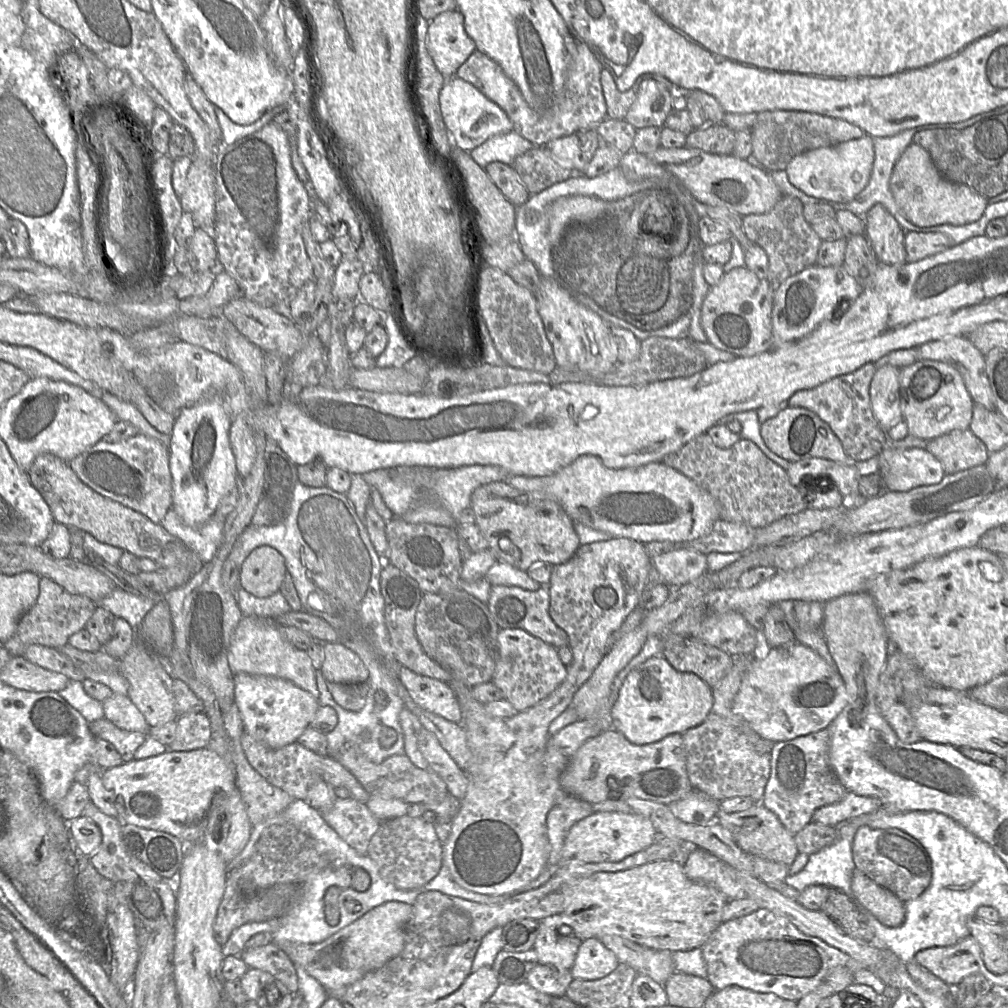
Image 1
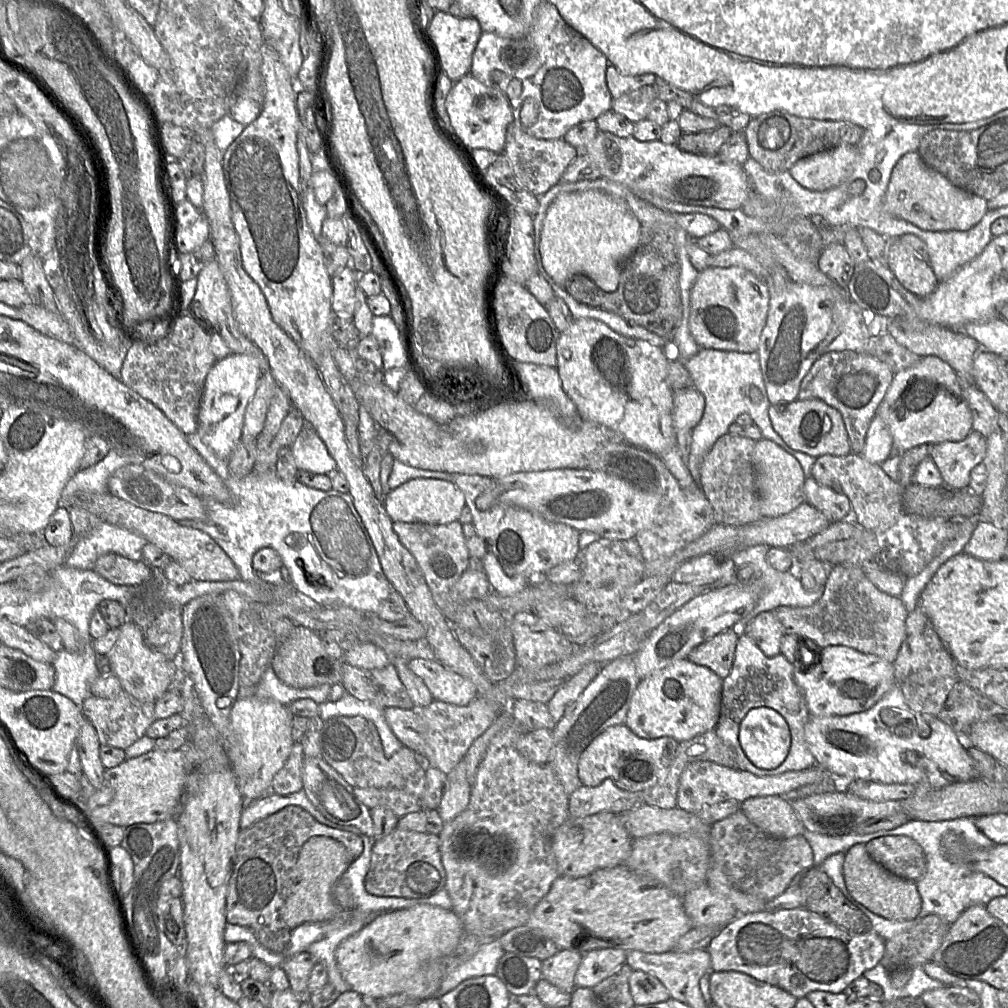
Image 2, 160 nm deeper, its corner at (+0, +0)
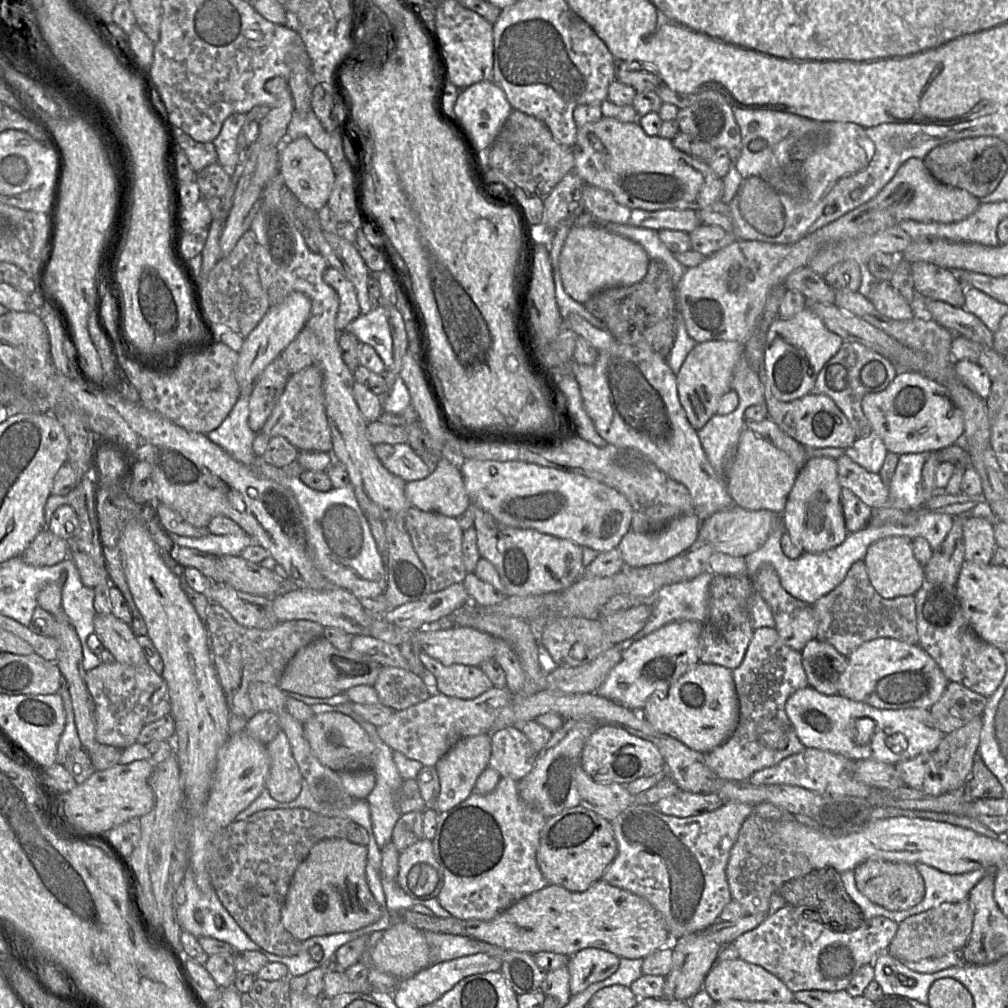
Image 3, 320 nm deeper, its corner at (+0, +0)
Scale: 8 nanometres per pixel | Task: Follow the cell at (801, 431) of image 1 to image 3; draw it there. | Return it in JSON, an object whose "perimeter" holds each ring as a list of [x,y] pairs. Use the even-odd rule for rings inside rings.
{"perimeter":[[[764,366],[759,371],[764,402],[771,419],[786,435],[810,448],[840,448],[846,451],[856,440],[855,432],[844,413],[826,395],[808,394],[792,402],[777,400],[771,393]]]}

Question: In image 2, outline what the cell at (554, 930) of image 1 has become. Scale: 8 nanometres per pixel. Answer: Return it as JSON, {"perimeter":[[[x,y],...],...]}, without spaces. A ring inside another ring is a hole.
{"perimeter":[[[559,949],[555,955],[542,961],[542,978],[557,988],[572,993],[575,988],[575,974],[583,954]]]}

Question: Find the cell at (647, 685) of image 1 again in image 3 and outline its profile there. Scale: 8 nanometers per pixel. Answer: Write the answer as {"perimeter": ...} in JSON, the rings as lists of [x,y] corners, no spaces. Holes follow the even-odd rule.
{"perimeter":[[[699,662],[665,690],[655,691],[639,714],[656,731],[707,753],[725,742],[737,726],[739,702],[732,670]]]}

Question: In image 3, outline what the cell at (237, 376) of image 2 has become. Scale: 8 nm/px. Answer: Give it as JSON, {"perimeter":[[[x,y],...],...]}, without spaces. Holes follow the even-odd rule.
{"perimeter":[[[292,292],[281,303],[270,306],[264,318],[255,329],[244,339],[243,345],[238,352],[238,361],[235,368],[235,376],[240,387],[240,394],[243,390],[251,388],[259,378],[264,369],[276,360],[282,351],[298,336],[305,327],[311,313],[311,300],[301,292]]]}

